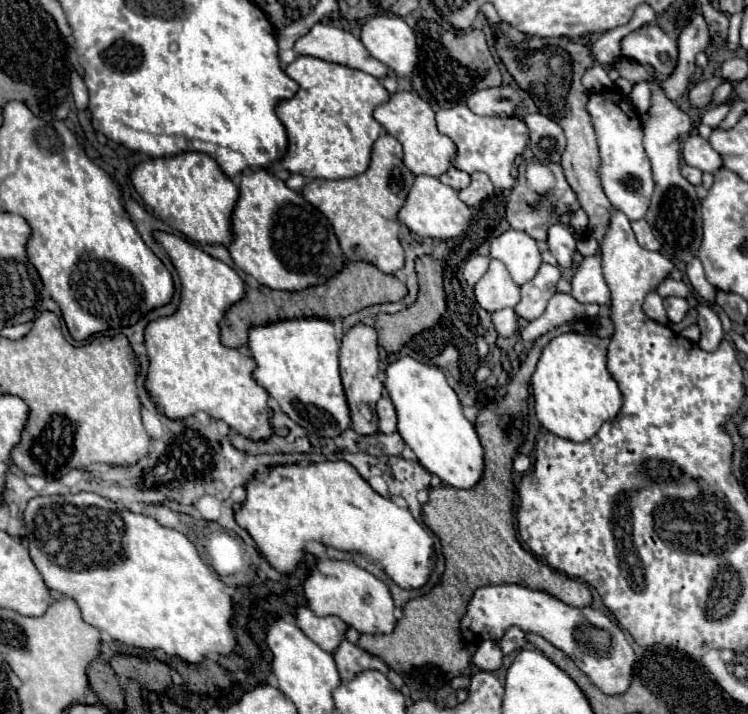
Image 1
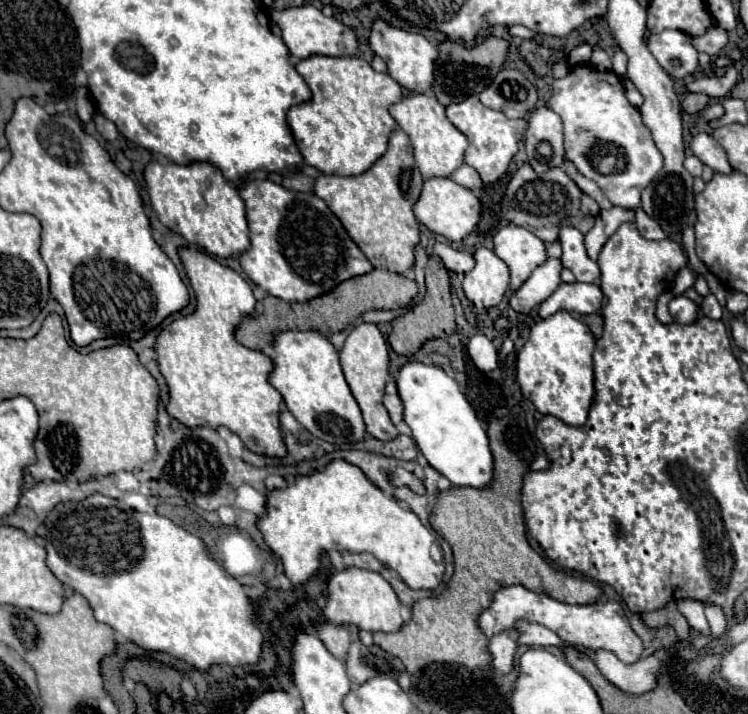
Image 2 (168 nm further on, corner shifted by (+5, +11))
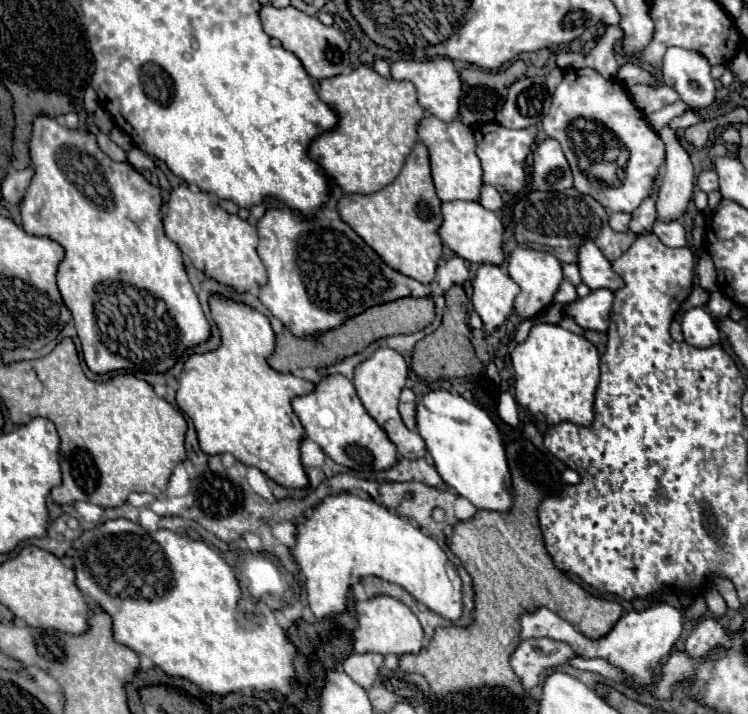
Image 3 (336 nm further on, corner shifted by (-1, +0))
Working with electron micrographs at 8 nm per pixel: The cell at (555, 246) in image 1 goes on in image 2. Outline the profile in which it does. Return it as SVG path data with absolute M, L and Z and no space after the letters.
M572 226L560 228L562 244L562 266L572 270L578 282L596 282L600 278L598 262L590 260L584 246L584 234Z

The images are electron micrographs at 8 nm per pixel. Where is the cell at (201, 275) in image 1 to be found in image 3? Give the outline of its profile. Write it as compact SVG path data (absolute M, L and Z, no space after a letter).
M218 293L210 295L208 303L212 319L220 331L220 347L208 353L192 353L182 367L176 391L176 403L192 419L200 449L206 455L232 453L240 463L258 467L264 475L268 475L282 487L288 489L308 487L308 477L300 463L300 441L304 429L290 405L290 399L312 391L314 385L310 381L294 377L292 373L274 371L266 363L268 355L272 355L274 351L274 331L266 315L246 305L244 301L234 301Z

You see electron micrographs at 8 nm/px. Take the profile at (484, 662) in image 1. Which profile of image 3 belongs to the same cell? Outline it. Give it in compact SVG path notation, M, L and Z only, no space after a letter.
M526 639L510 655L510 667L522 679L522 687L528 691L538 685L540 671L556 665L566 665L576 655L572 647L552 639Z

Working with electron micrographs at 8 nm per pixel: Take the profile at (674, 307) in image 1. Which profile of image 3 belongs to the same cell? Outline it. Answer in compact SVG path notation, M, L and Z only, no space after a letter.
M702 307L686 311L682 319L682 333L684 333L684 341L694 347L708 347L720 341L718 327L714 325L708 311Z

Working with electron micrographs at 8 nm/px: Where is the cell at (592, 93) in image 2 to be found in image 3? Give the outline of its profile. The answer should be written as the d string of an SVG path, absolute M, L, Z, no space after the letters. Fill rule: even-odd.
M568 69L564 73L562 83L554 91L552 107L550 107L548 115L544 117L542 125L544 125L544 131L548 137L554 137L560 141L562 151L564 151L564 155L572 167L572 173L574 173L574 187L580 193L592 195L608 211L632 213L646 197L652 195L654 183L664 169L664 143L658 137L658 133L648 125L644 113L632 103L632 97L622 87L622 83L618 83L614 79L604 79L594 69ZM580 117L596 121L596 123L604 125L606 129L610 129L620 139L620 143L628 149L630 159L626 165L626 181L622 181L620 185L600 185L598 181L588 179L580 171L578 157L570 145L570 135L568 135L570 123Z

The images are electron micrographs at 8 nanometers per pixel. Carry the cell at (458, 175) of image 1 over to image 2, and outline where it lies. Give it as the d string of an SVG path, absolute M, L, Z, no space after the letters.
M464 164L462 168L458 168L452 176L450 176L456 184L468 188L468 190L480 190L482 188L482 178L478 176L478 172L474 168L470 168L468 164Z

